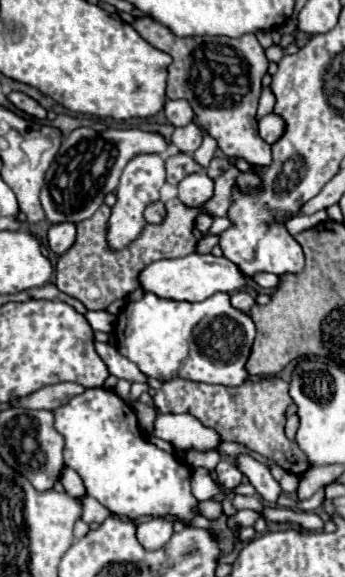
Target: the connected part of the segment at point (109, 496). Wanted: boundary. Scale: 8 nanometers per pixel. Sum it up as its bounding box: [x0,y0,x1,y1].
[54,389,196,519]

